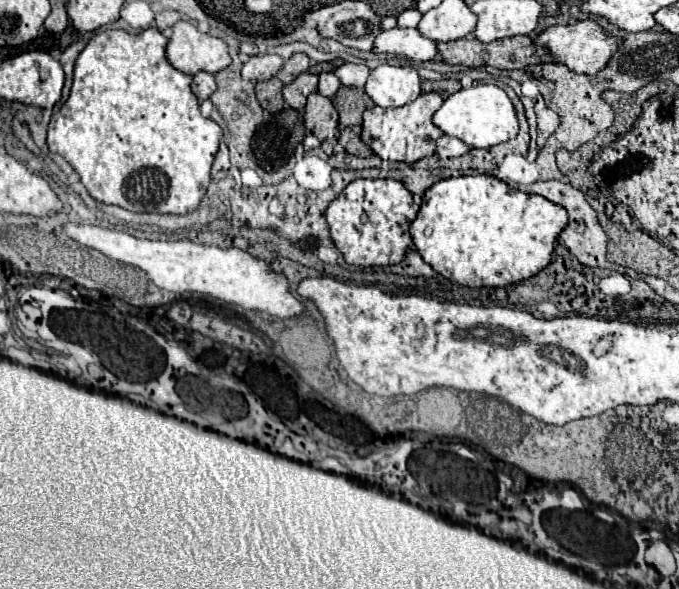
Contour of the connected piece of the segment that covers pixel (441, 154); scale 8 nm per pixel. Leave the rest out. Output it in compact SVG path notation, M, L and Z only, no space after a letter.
M446 134L440 136L436 144L438 144L438 146L436 146L436 154L438 154L438 158L442 158L442 160L454 158L454 156L462 156L462 154L468 154L468 152L470 152L470 148L468 148L464 142L460 142L458 138L446 136Z

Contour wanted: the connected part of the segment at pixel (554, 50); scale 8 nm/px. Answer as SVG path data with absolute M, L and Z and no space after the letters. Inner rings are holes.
M580 20L576 24L566 24L566 26L550 26L544 32L536 34L532 42L540 48L546 48L548 54L554 58L554 62L564 64L568 70L576 74L596 74L598 70L604 68L604 62L612 56L612 50L620 46L616 38L608 36L594 20Z

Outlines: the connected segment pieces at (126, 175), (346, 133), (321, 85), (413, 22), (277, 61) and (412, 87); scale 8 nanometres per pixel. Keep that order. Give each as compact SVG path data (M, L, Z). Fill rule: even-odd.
M148 28L136 36L126 34L124 30L106 30L98 36L94 36L88 46L82 50L82 54L76 60L76 68L74 68L74 82L72 82L72 90L70 96L66 100L66 104L52 116L50 126L48 126L48 148L54 154L60 154L80 176L82 184L86 186L88 194L104 204L114 204L120 208L126 208L130 212L158 212L158 214L190 214L198 208L200 200L206 194L206 188L210 184L210 168L214 162L214 156L218 152L218 144L222 140L222 130L220 126L210 120L200 116L200 104L196 100L196 96L190 90L190 82L192 76L172 68L166 60L164 54L164 46L166 46L166 38L156 30L156 28Z
M348 126L348 128L342 128L340 132L340 138L338 142L342 144L342 148L354 156L360 156L360 158L368 158L372 156L372 150L368 146L364 146L364 142L360 140L360 126Z
M322 72L318 78L320 78L320 82L318 82L318 92L320 92L322 96L326 96L326 98L332 98L332 96L338 92L338 88L340 88L340 80L336 78L336 74L332 74L332 72Z
M414 8L406 10L398 16L398 28L416 28L420 18L422 18L422 14L418 10L414 10Z
M258 54L252 56L244 68L242 68L242 78L244 80L270 80L272 76L276 76L276 72L282 68L284 60L276 54Z
M382 64L370 72L364 90L376 106L396 108L420 96L420 76L412 66Z

